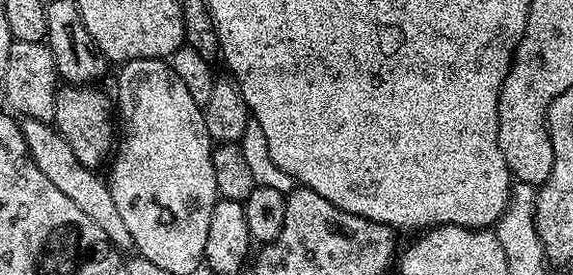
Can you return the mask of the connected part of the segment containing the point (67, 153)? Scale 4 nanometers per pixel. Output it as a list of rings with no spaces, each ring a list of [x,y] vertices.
[[[24,119],[21,127],[25,146],[29,150],[33,162],[37,162],[37,170],[41,170],[41,174],[45,174],[45,178],[49,178],[49,182],[53,182],[53,186],[57,186],[57,190],[61,190],[61,194],[65,194],[65,198],[73,198],[73,202],[77,202],[80,210],[88,218],[93,218],[93,222],[97,222],[97,226],[101,226],[101,230],[110,238],[116,248],[120,250],[134,249],[133,238],[129,234],[128,228],[125,227],[125,221],[122,220],[116,204],[113,203],[113,194],[108,181],[104,177],[102,180],[98,176],[100,174],[98,171],[81,166],[81,162],[77,162],[77,154],[73,154],[69,142],[65,142],[65,138],[57,131],[54,123],[45,120]]]

